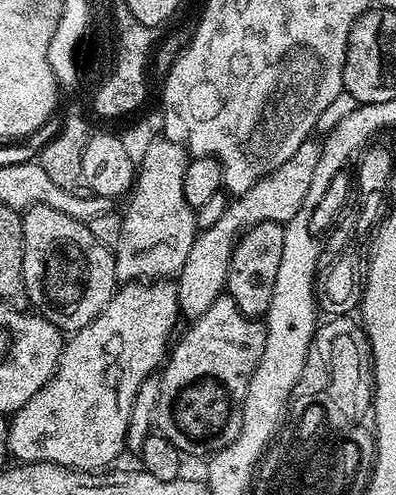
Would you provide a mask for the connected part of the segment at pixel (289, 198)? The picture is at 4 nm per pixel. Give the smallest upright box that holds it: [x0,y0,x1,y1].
[176,137,323,321]

